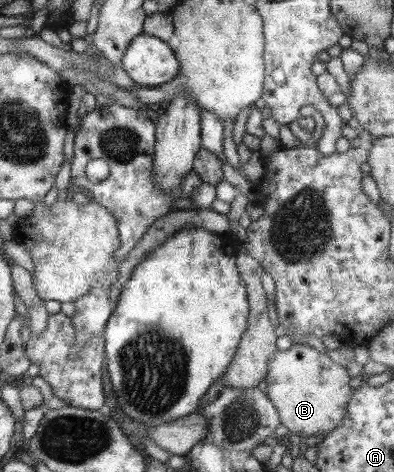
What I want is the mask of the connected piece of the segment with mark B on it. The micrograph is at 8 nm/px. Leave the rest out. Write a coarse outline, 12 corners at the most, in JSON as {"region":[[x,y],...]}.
{"region":[[296,344],[269,360],[268,397],[289,432],[345,419],[347,368]]}

